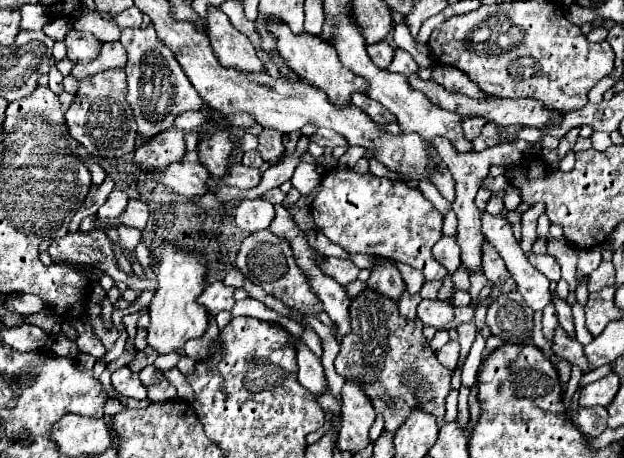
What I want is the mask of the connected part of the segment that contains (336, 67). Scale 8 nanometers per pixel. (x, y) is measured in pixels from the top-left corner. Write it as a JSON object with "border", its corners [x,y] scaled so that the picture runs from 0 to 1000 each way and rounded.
{"border":[[[433,41],[429,46],[429,68],[436,76],[442,76],[442,107],[449,116],[449,124],[458,133],[458,142],[478,164],[487,168],[487,177],[497,177],[500,186],[506,186],[510,194],[516,194],[526,216],[538,229],[554,229],[561,225],[561,207],[564,199],[577,199],[587,203],[587,186],[583,172],[571,159],[564,159],[561,151],[554,151],[542,124],[538,124],[538,107],[532,107],[529,90],[513,85],[510,76],[497,76],[497,72],[468,72],[462,55],[455,55],[455,46],[449,41]]]}

